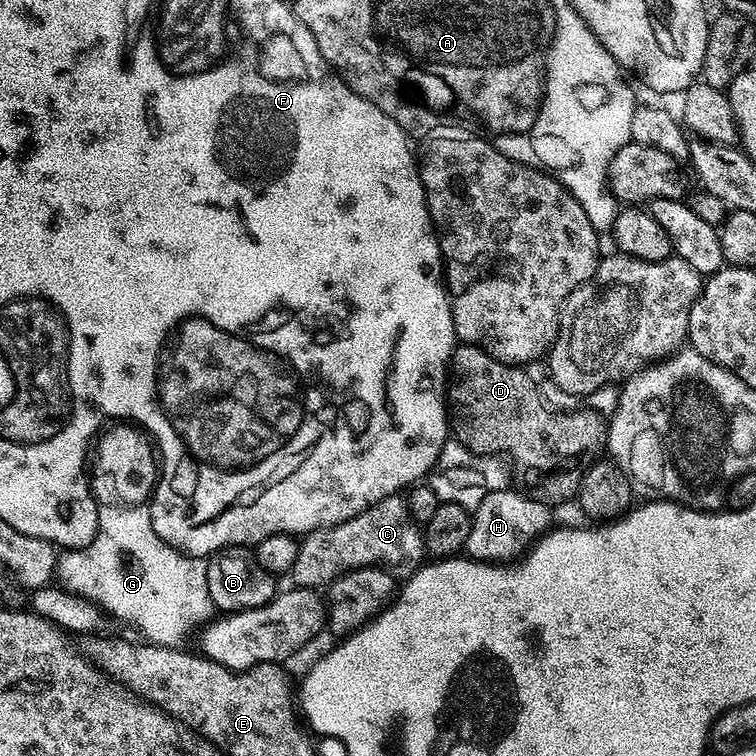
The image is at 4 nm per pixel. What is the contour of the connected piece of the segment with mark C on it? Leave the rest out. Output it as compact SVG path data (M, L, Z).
M397 494L382 498L373 508L329 528L315 528L300 540L298 558L290 573L297 588L327 589L332 581L354 568L385 568L394 578L407 578L426 560L424 534L413 519L408 501Z

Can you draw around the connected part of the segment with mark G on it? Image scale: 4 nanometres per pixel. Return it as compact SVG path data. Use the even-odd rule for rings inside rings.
M99 508L96 513L96 536L85 548L65 551L58 560L58 574L69 592L95 601L117 621L125 620L144 631L143 639L154 644L179 645L180 639L194 628L199 629L214 616L210 590L206 582L208 566L203 556L190 556L167 544L154 530L149 511L145 508L133 513L114 508Z

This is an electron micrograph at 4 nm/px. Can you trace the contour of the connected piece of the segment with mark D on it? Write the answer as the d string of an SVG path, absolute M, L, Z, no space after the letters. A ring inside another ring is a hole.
M461 343L453 351L450 371L446 377L446 411L450 432L458 443L479 456L497 454L512 456L510 464L515 475L517 472L521 482L524 483L523 491L532 499L541 500L543 504L557 506L556 504L570 499L571 496L573 499L579 493L580 479L597 459L596 451L602 448L602 441L606 436L606 424L591 410L547 412L535 382L524 372L527 371L523 367L503 364L481 348L476 348L473 344Z

